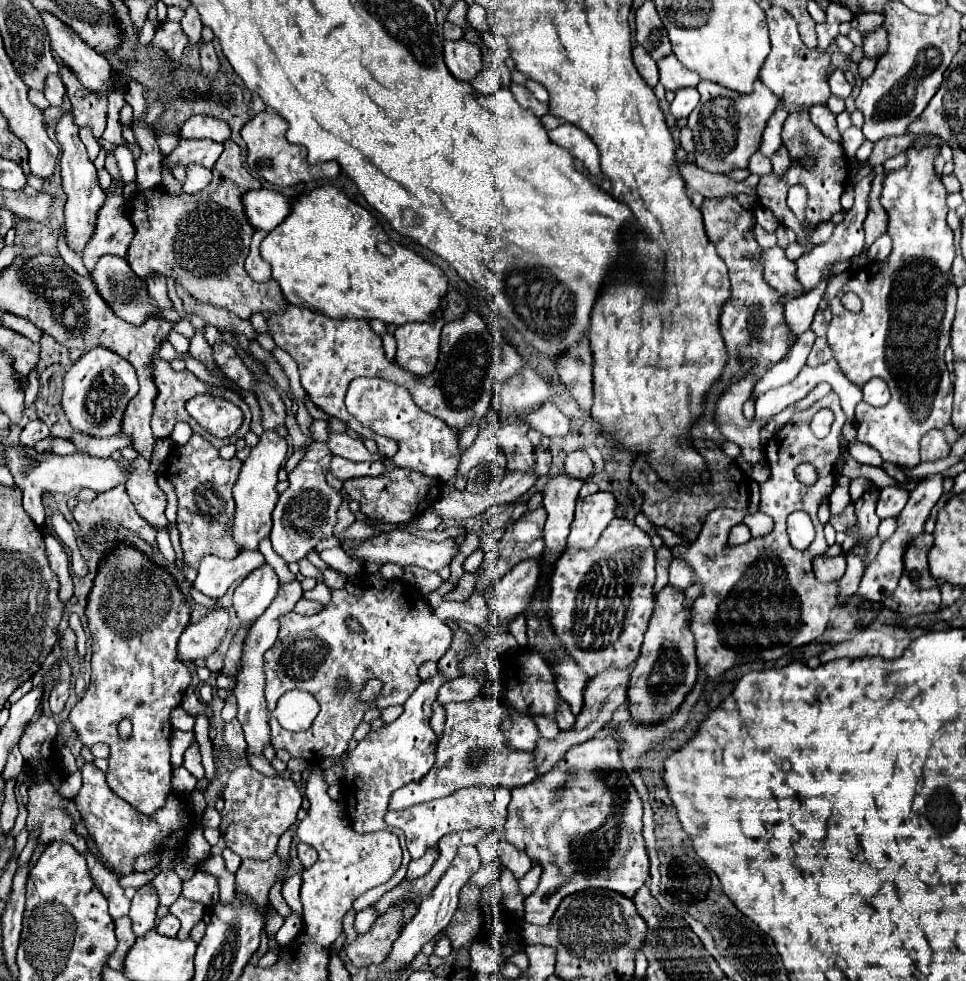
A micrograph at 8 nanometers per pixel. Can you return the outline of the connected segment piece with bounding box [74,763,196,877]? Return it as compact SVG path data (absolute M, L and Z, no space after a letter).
M86 763L82 767L82 781L84 783L78 797L74 799L74 805L82 815L90 839L98 847L102 863L118 877L134 873L134 861L140 855L166 853L174 849L182 851L186 847L188 837L196 827L196 817L194 811L188 811L186 801L180 795L170 791L164 807L160 807L152 817L148 817L136 811L130 803L126 803L118 795L114 795L106 783L104 771L100 771L94 763Z

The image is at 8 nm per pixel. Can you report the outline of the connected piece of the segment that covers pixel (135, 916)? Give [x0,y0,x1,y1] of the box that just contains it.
[130,885,158,937]

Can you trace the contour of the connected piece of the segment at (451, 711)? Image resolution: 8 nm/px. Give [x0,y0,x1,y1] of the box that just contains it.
[390,695,536,811]

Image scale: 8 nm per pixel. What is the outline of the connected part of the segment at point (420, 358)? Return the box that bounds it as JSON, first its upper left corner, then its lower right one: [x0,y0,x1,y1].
[394,319,444,375]

